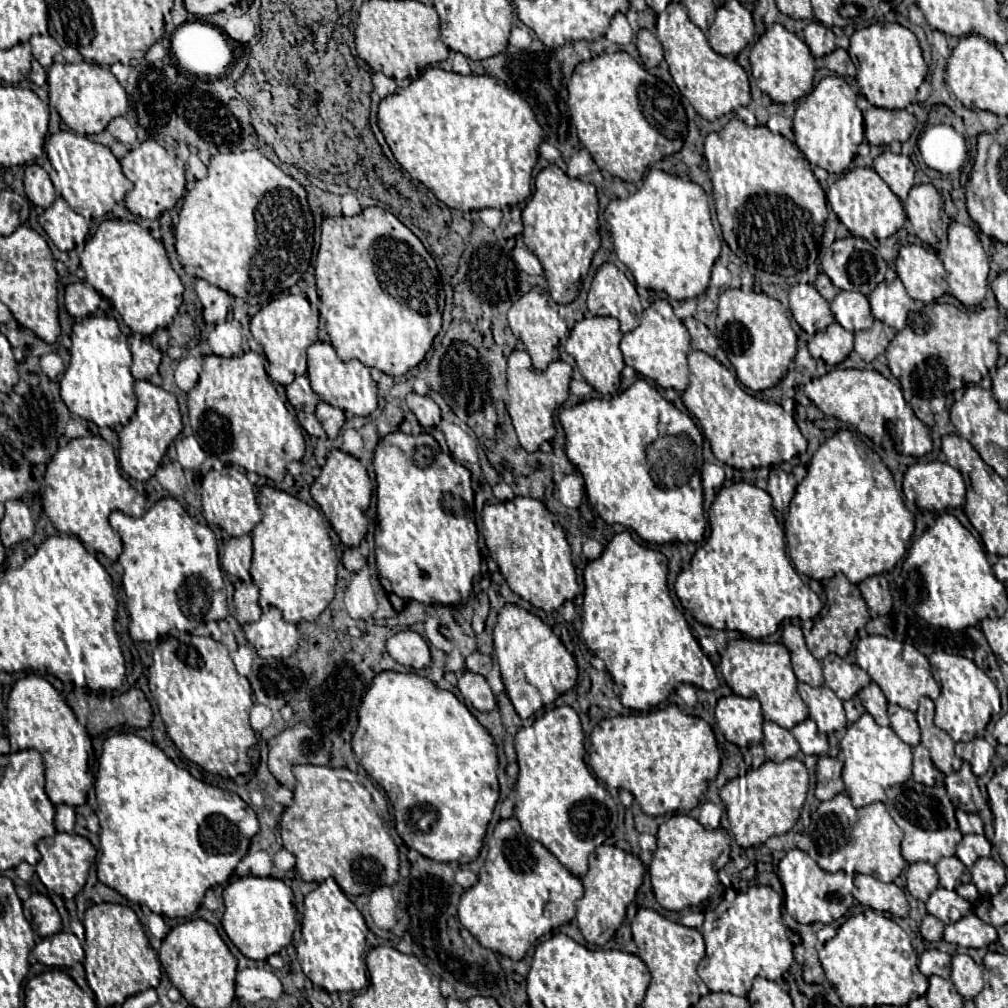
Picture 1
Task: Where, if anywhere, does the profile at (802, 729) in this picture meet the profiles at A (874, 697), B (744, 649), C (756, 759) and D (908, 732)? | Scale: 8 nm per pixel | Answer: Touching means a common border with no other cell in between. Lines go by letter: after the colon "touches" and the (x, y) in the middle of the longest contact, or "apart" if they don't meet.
A: apart
B: touches (799, 722)
C: apart
D: apart

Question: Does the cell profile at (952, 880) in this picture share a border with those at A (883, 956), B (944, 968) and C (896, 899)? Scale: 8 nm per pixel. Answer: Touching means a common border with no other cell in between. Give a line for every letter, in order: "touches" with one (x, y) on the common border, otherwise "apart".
A: apart
B: apart
C: apart

